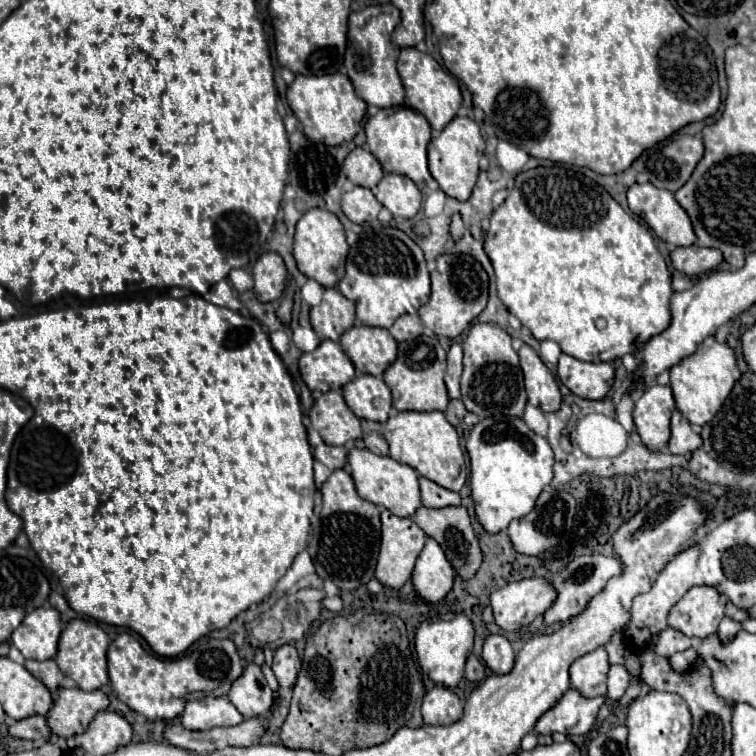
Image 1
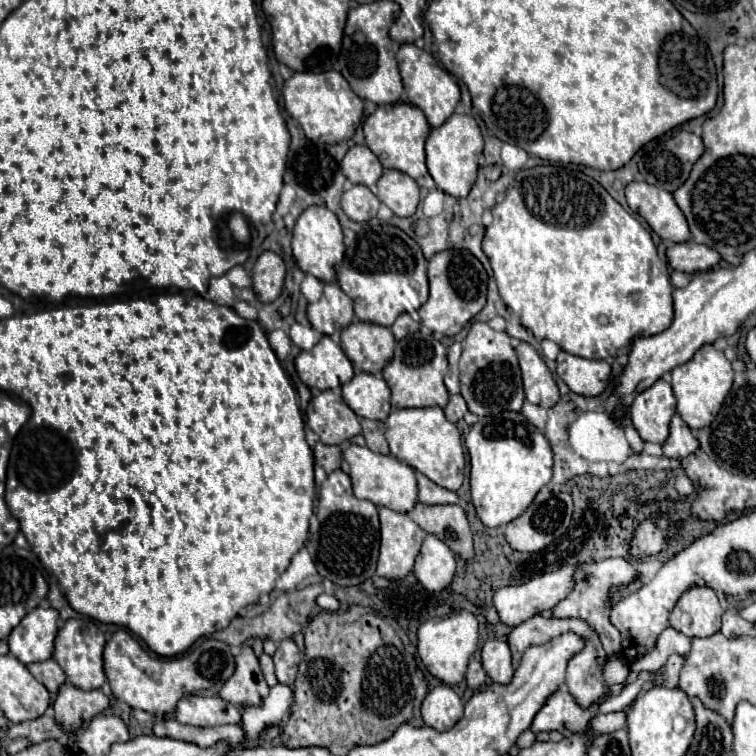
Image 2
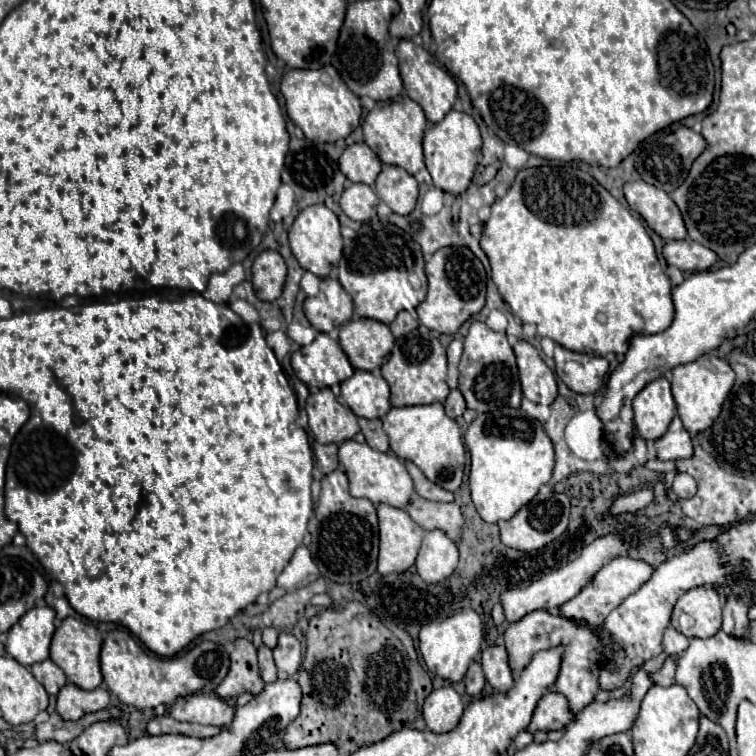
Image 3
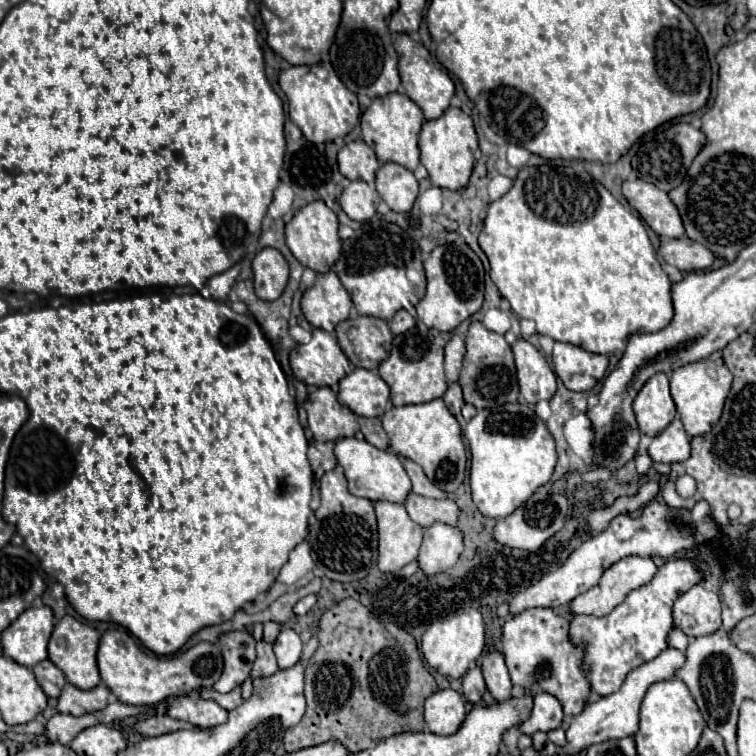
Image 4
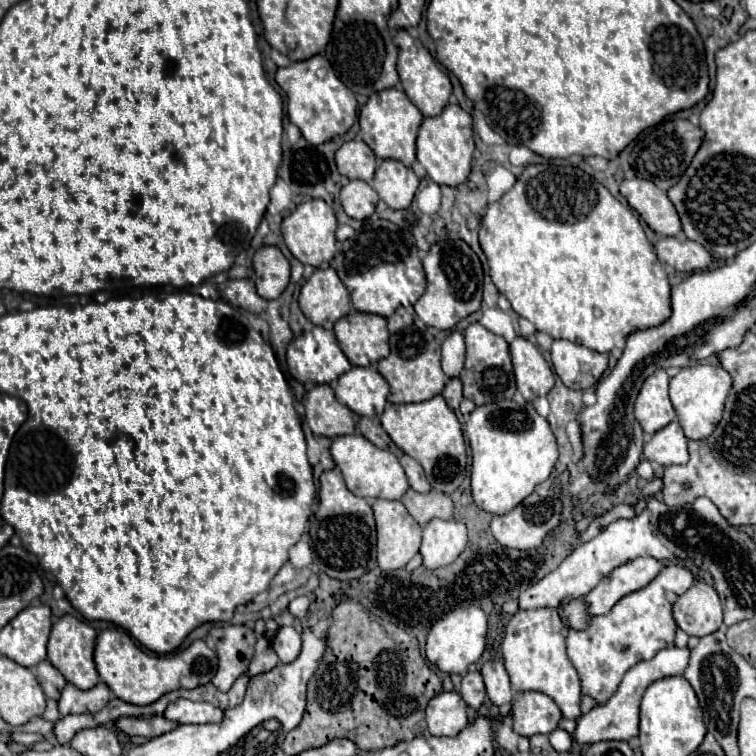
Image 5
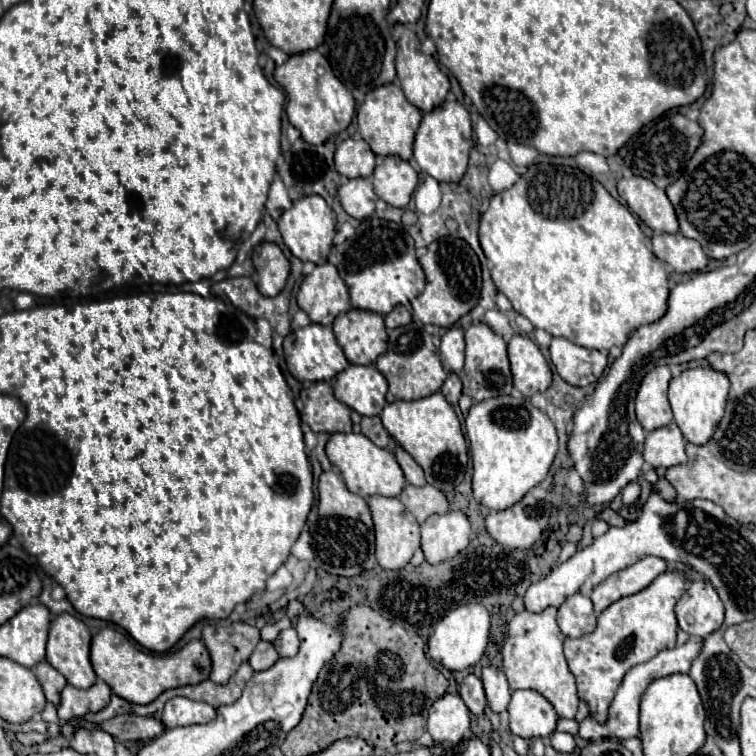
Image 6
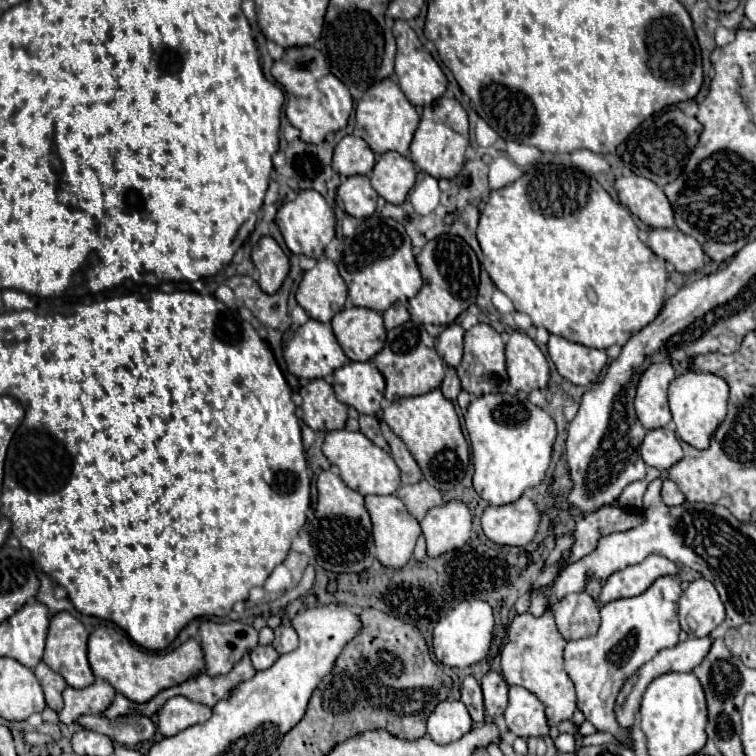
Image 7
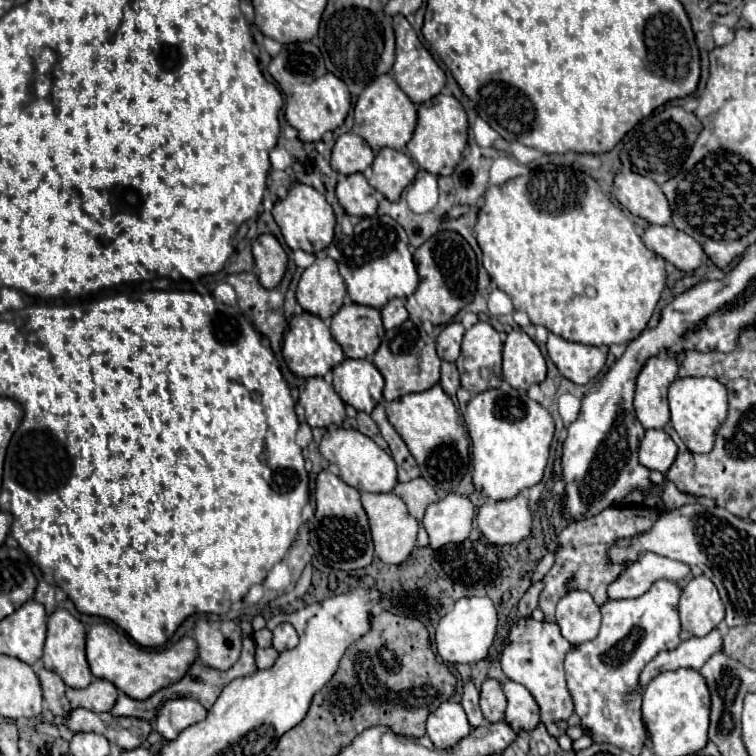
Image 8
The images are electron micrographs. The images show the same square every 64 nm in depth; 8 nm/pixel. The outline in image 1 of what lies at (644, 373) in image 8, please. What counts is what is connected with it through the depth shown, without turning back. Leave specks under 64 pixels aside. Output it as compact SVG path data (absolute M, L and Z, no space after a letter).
M652 384L634 404L634 428L650 450L660 450L670 440L670 416L674 412L670 386Z

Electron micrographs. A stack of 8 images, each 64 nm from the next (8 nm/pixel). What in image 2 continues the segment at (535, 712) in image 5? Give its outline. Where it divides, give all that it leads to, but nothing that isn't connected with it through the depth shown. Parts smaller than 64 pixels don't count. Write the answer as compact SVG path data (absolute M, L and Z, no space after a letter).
M556 690L554 694L548 696L544 706L536 714L530 730L532 732L558 730L564 736L572 732L582 732L588 726L588 720L596 714L596 708L598 704L580 708L566 690Z

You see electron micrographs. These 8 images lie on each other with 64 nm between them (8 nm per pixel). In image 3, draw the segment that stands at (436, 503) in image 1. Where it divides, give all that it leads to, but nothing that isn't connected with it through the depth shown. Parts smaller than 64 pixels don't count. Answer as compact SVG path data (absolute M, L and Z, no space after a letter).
M406 462L406 468L408 468L408 472L410 472L412 480L414 480L414 490L416 490L416 494L420 494L422 498L428 498L428 500L436 500L436 502L452 502L452 500L454 500L454 494L452 494L452 492L448 492L448 490L432 484L432 482L422 474L422 470L420 470L418 466L414 466L412 462Z

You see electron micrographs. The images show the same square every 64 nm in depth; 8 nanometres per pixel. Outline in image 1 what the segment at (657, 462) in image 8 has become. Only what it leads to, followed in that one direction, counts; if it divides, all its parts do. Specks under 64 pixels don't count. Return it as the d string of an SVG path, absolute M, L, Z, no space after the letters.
M676 410L672 414L672 436L668 440L670 454L688 454L698 450L702 444L700 436L692 430L690 422Z

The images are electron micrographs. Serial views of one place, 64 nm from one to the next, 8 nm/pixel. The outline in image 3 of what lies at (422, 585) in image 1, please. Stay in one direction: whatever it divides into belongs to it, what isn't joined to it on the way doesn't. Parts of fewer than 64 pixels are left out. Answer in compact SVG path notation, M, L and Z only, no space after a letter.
M442 530L426 532L418 558L416 568L424 582L436 584L448 578L458 564L458 546L452 538L446 536Z

